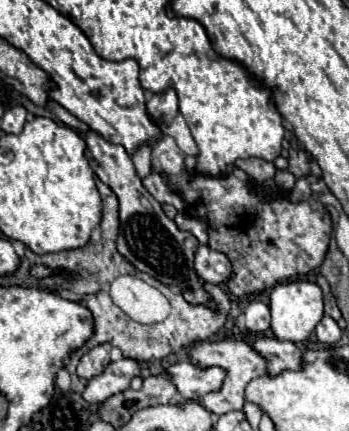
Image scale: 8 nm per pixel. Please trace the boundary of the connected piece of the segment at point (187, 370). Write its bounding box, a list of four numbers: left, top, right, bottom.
[167,362,225,400]

